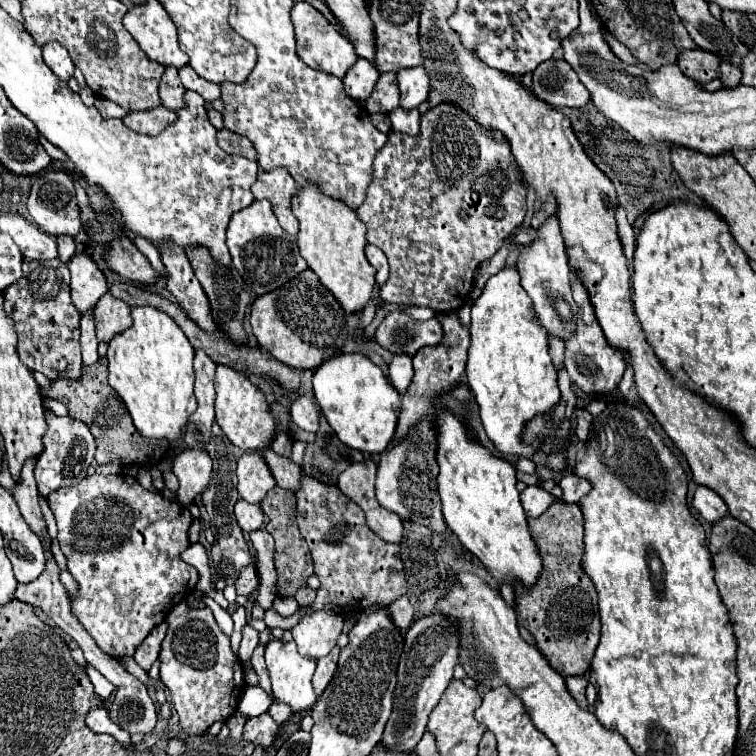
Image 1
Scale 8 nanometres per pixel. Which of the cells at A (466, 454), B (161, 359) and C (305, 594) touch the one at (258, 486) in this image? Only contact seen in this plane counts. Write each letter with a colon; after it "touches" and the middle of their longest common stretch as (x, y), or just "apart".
A: apart
B: apart
C: apart

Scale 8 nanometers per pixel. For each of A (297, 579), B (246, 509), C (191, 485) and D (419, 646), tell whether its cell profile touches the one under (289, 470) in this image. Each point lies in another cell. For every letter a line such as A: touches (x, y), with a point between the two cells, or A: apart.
A: touches (286, 489)
B: apart
C: apart
D: apart

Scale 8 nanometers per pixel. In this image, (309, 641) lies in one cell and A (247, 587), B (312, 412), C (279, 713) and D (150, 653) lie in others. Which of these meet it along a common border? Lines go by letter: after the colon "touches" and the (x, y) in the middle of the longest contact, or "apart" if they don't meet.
A: apart
B: apart
C: apart
D: apart

